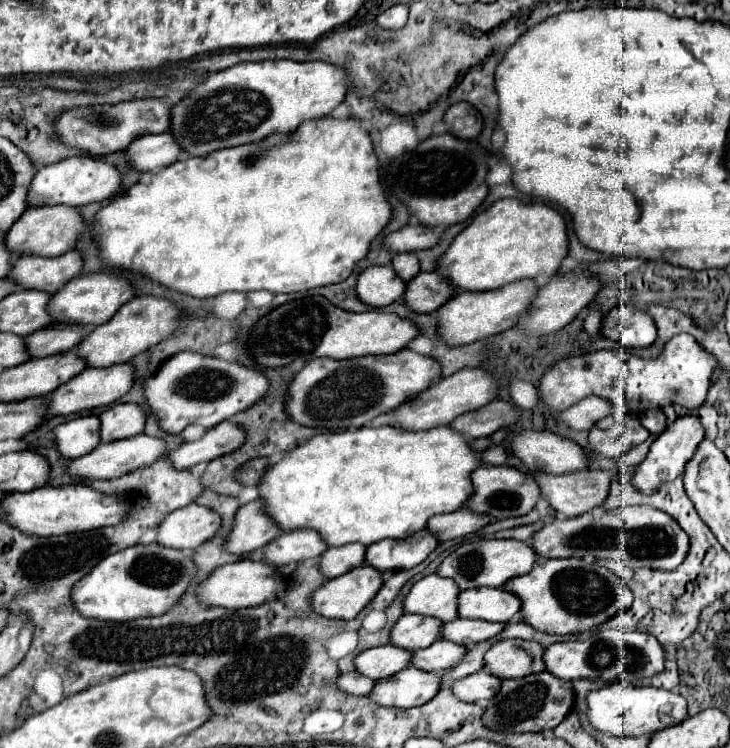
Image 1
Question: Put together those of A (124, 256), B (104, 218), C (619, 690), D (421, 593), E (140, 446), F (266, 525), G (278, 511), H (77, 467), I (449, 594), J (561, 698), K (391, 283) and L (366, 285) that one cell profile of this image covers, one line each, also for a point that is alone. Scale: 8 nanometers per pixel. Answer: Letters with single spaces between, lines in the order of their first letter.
A B
C
D I
E H
F
G
J
K L

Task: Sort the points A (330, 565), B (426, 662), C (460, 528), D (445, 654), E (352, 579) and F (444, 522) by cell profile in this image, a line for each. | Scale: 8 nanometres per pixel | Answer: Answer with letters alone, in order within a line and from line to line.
A
B D
C F
E

